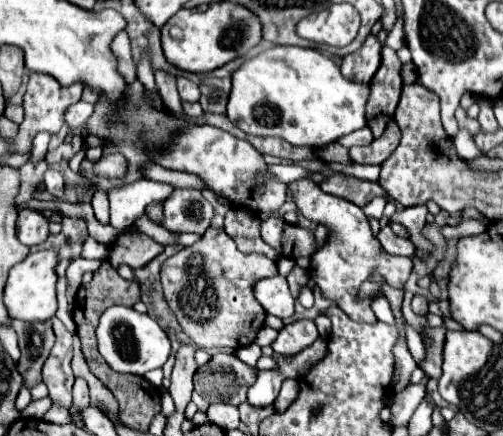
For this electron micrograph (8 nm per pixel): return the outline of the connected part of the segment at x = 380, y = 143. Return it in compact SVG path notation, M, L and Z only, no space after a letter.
M390 121L386 131L366 147L350 149L350 157L362 165L380 165L396 149L396 133L400 133L396 121Z

